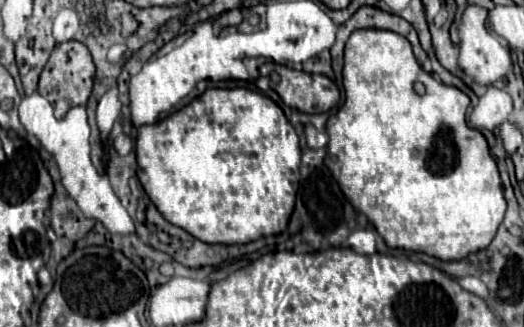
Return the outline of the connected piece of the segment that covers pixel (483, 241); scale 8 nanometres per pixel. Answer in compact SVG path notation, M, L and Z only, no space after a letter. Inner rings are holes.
M361 29L361 33L349 37L349 45L345 45L343 87L345 103L327 121L329 143L325 165L337 177L351 205L367 215L389 247L421 251L443 261L465 259L469 253L485 249L503 221L507 203L487 139L465 121L469 97L425 73L413 57L409 41L399 33L383 29ZM415 83L425 85L423 95L413 89ZM439 139L451 141L451 147L443 153L441 163L429 165L431 151Z

